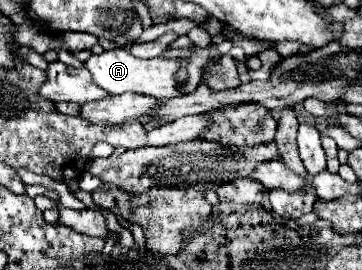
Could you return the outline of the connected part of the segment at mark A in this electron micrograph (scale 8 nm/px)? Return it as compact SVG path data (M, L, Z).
M107 50L103 54L93 54L87 62L85 68L91 72L93 82L99 84L101 88L105 88L109 94L125 94L125 92L137 92L137 94L149 94L155 96L159 100L165 98L175 98L181 96L179 90L179 80L177 80L177 72L181 68L181 58L151 58L151 60L143 60L143 58L135 58L129 50Z

